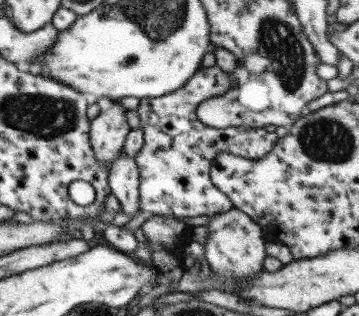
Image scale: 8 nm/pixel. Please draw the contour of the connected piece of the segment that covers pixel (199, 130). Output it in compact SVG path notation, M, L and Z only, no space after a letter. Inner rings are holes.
M219 66L202 67L179 90L162 97L140 99L136 110L144 143L134 156L140 172L140 210L154 215L193 218L221 214L234 207L210 179L211 161L221 152L251 160L263 158L271 152L279 137L264 128L211 128L197 118L199 104L213 96L223 96L232 83L229 73Z

